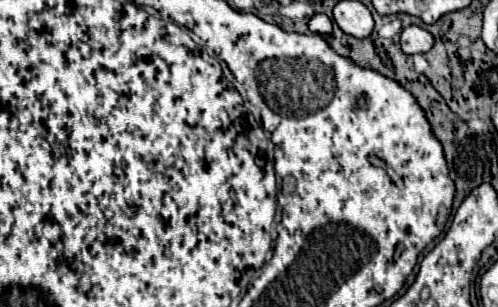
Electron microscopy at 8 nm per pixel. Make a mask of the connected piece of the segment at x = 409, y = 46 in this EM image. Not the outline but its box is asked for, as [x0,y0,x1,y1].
[400,24,434,54]

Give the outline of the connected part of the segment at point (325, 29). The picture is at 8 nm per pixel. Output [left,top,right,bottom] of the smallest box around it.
[308,14,332,34]

